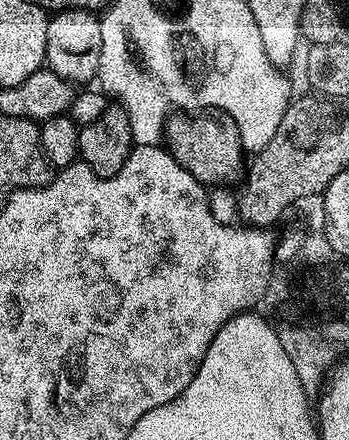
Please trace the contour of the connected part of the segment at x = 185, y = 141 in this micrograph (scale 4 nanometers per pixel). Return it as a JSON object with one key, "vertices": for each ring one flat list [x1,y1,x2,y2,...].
{"vertices":[[175,113,164,126,165,143,172,157,198,182,209,187,239,181,245,169,245,153,234,121,226,116,215,117,218,116]]}

